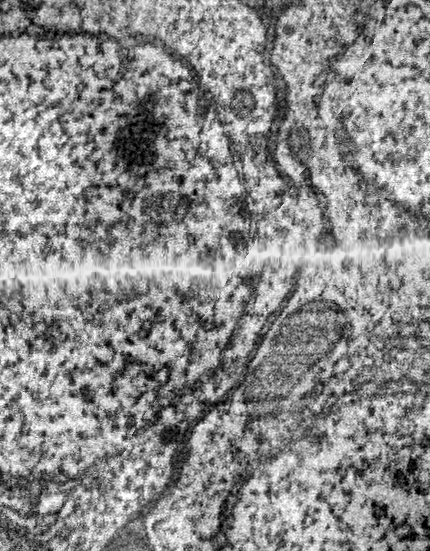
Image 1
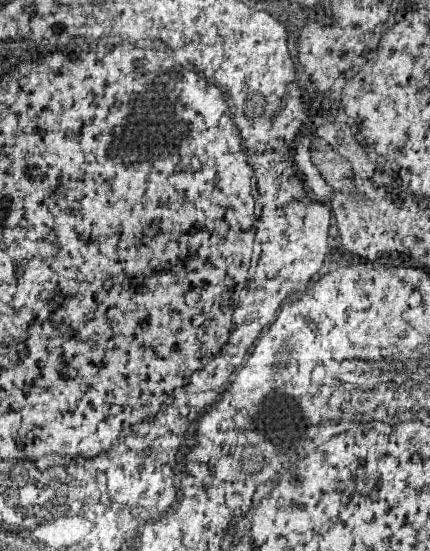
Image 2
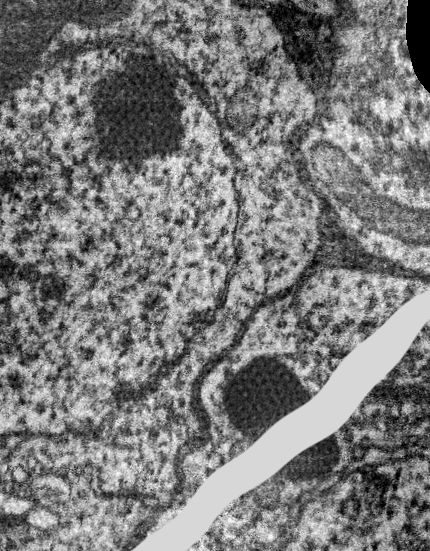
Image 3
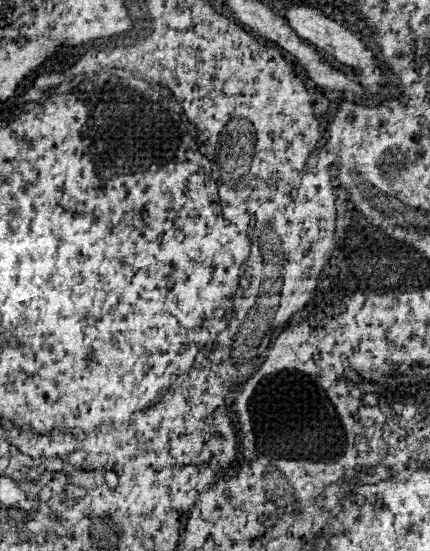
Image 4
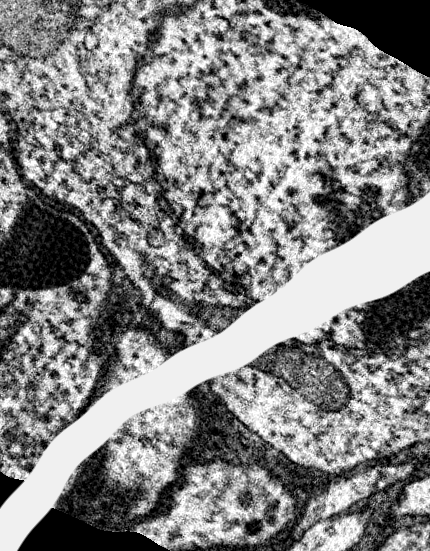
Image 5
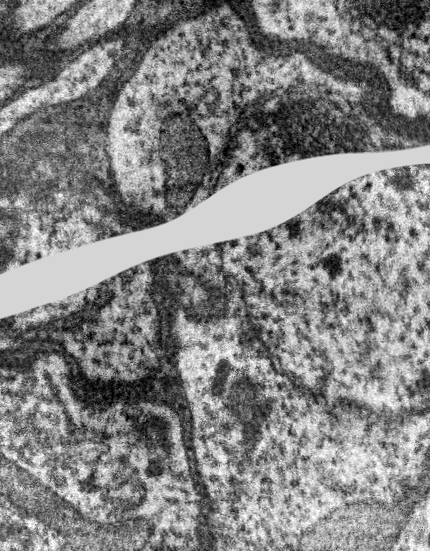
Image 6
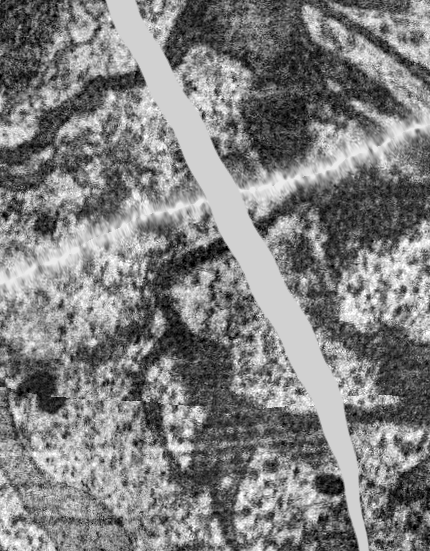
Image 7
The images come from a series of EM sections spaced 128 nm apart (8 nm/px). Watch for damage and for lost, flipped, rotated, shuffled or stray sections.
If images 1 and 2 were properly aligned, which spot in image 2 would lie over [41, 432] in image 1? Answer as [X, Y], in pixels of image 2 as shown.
[40, 422]

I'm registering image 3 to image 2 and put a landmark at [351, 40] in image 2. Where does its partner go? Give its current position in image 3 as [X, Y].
[335, 18]

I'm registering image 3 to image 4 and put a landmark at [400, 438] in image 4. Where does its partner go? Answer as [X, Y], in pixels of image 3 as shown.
[398, 458]

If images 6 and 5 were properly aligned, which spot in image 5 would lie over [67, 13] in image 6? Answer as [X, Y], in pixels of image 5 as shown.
[366, 534]

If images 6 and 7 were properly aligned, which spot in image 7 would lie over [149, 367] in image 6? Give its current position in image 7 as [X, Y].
[265, 354]

